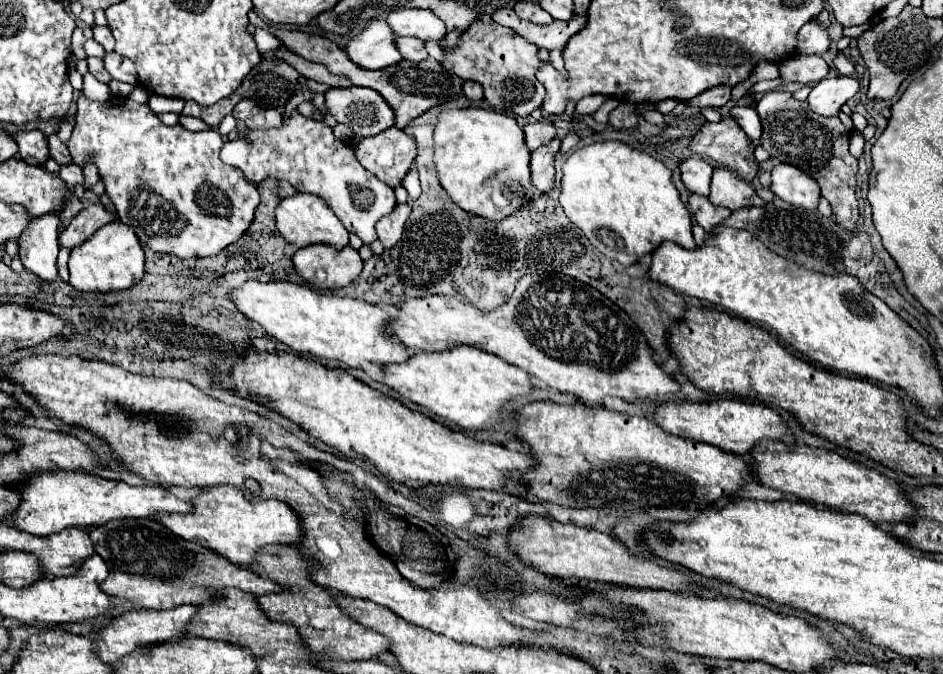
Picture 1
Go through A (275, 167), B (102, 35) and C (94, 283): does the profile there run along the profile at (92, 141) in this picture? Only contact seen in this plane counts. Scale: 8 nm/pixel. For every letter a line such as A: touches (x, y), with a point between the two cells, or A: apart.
A: touches (234, 166)
B: apart
C: touches (133, 230)

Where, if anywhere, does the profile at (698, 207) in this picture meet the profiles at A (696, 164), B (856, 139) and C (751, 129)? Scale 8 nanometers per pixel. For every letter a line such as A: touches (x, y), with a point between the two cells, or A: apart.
A: touches (699, 194)
B: apart
C: apart

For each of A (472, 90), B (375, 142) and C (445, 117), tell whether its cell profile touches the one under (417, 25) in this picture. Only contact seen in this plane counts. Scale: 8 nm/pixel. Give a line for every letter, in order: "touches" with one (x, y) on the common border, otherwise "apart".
A: apart
B: apart
C: apart

